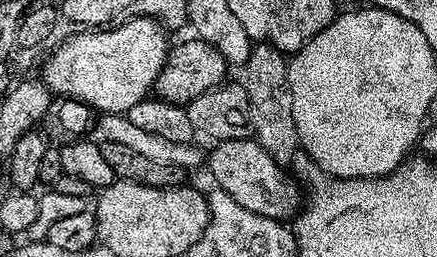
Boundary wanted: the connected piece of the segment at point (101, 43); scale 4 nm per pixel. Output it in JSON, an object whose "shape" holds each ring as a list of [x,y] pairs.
{"shape":[[[134,16],[116,26],[81,30],[62,40],[44,57],[43,79],[50,93],[88,104],[98,113],[128,114],[135,102],[154,91],[171,51],[166,29],[147,16]]]}

